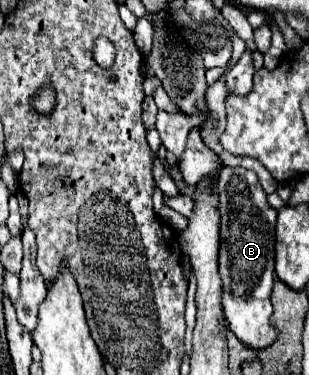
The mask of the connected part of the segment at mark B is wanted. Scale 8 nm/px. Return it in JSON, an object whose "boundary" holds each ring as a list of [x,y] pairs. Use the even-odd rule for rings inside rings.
{"boundary":[[[222,168],[220,170],[220,276],[224,284],[222,292],[222,304],[224,314],[228,318],[230,330],[236,334],[236,338],[254,350],[268,348],[278,338],[278,328],[272,326],[272,304],[270,304],[270,292],[274,284],[274,226],[278,212],[268,204],[266,192],[262,190],[258,176],[252,170],[246,168]]]}

